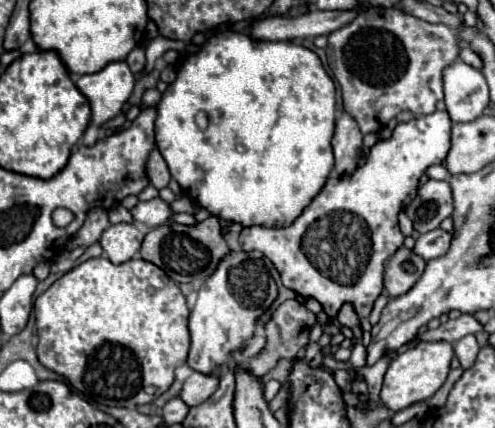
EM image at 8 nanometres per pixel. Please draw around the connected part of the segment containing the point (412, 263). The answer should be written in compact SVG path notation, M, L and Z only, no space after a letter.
M400 247L390 259L386 261L384 267L384 287L392 297L404 295L424 273L426 261L418 257L412 249Z

